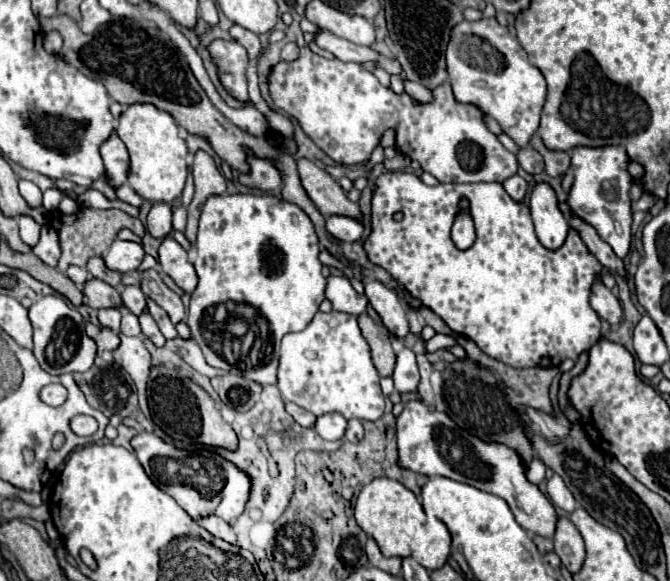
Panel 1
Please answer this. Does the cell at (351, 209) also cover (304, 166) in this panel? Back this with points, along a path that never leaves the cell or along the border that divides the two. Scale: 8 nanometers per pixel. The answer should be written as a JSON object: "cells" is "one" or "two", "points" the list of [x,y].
{"cells":"one","points":[[328,188]]}

